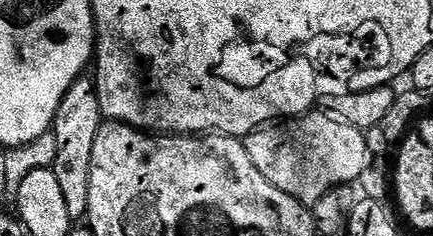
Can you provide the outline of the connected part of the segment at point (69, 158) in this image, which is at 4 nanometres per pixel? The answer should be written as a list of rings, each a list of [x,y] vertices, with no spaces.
[[[77,79],[62,95],[53,115],[51,135],[55,137],[57,151],[53,155],[51,168],[59,181],[63,203],[67,205],[70,218],[84,218],[87,213],[87,191],[89,190],[89,152],[93,146],[97,129],[103,123],[101,108],[97,102],[97,90],[92,80]]]

